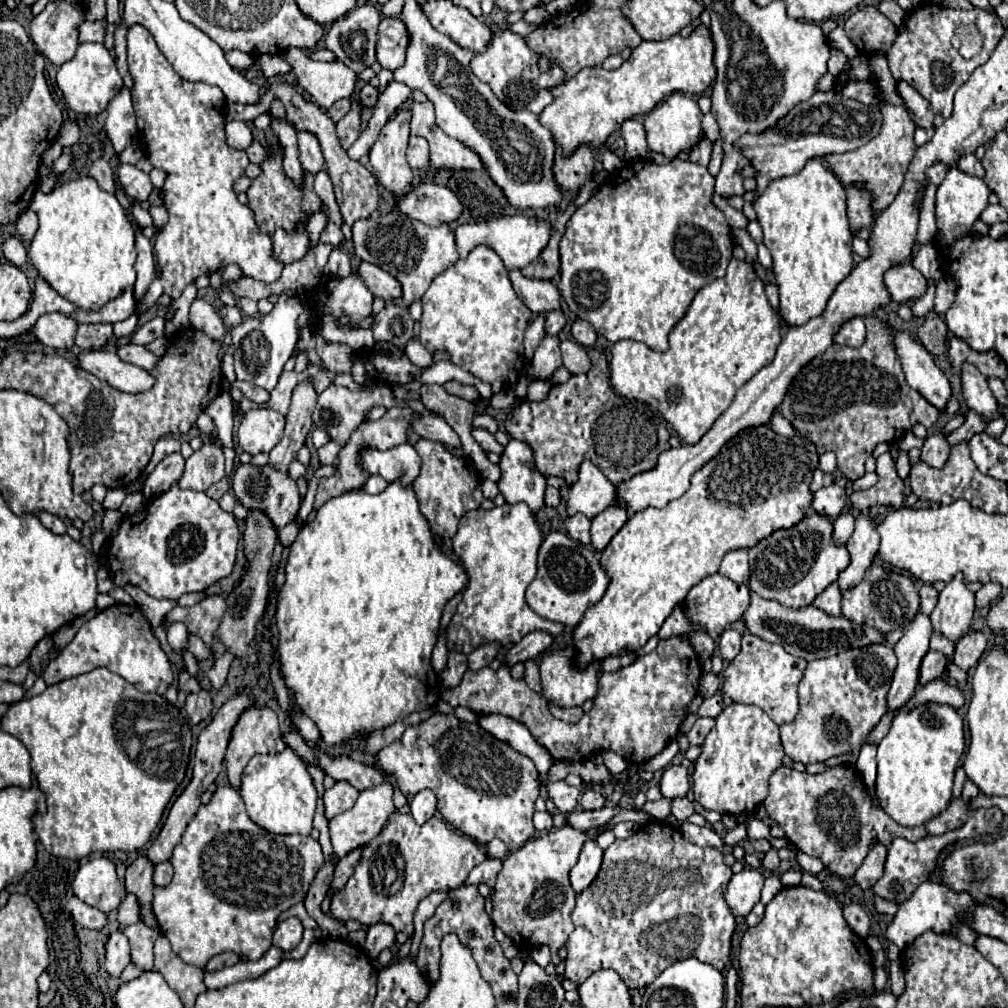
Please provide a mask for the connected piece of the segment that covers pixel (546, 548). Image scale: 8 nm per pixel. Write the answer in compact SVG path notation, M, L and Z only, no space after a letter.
M550 532L544 538L538 550L538 574L526 590L528 606L538 616L574 628L580 624L586 608L604 596L610 578L592 550L592 546L584 546L564 532Z

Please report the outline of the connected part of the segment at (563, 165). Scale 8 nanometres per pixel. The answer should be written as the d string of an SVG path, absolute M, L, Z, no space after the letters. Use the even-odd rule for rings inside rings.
M580 144L570 156L564 156L562 148L556 150L554 160L554 176L560 188L578 192L586 180L592 178L594 172L594 156L588 144Z

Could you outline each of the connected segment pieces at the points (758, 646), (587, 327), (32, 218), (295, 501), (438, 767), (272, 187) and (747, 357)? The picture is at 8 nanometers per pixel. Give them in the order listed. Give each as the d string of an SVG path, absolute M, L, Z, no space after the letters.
M746 632L742 636L742 652L722 670L722 692L734 702L762 708L776 724L788 724L798 712L798 682L806 668L806 660L788 654L780 644L770 644Z
M576 320L572 324L572 336L578 344L582 344L586 348L590 348L596 342L596 332L594 332L592 324L586 322L586 320Z
M30 210L22 212L22 214L18 216L18 220L14 222L14 226L16 226L16 232L18 232L20 240L22 240L22 242L26 242L26 244L30 244L30 242L32 242L32 238L34 238L34 234L36 234L36 230L38 230L36 214L34 214L34 212L30 212Z
M254 464L236 466L236 470L232 474L232 490L246 510L264 512L272 520L272 524L278 528L284 528L288 522L292 522L300 508L300 492L298 492L296 482L290 478L288 472L282 472L270 464L266 464L266 466L254 466Z
M432 714L418 726L408 726L400 740L376 754L376 766L384 772L384 778L394 776L406 796L414 796L425 788L434 790L438 796L442 793L437 810L454 828L478 844L500 838L508 850L516 850L536 832L532 814L540 784L532 760L494 736L490 738L478 724L458 724L454 714Z
M274 144L274 146L266 146L266 160L260 164L262 174L258 178L252 180L250 188L248 188L248 206L254 210L256 214L256 224L260 226L262 232L274 232L278 226L298 226L304 224L312 214L316 214L322 206L322 200L318 198L318 194L314 192L314 174L304 172L300 184L296 184L294 180L290 180L282 168L282 146Z
M732 258L724 278L698 290L682 320L672 328L668 340L670 348L662 354L652 352L646 344L636 340L618 340L610 350L610 382L612 388L626 398L658 406L660 414L672 424L678 436L686 444L696 444L732 404L736 390L774 360L780 344L780 318L768 304L764 284L756 276L754 268L746 260Z

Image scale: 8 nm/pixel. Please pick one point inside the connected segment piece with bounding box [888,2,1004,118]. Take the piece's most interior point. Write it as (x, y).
(922, 55)

